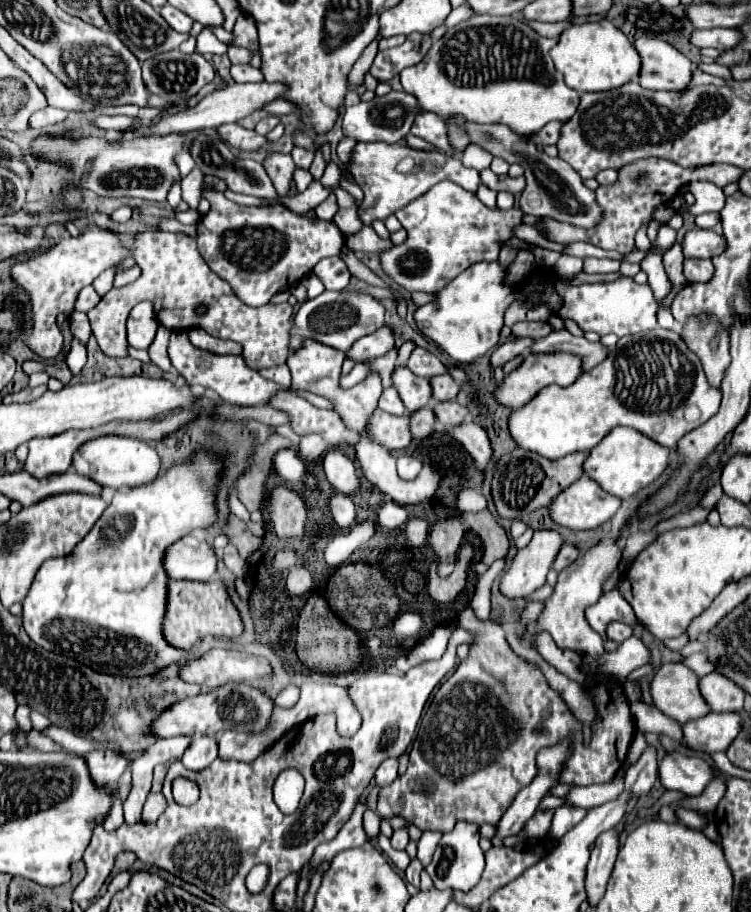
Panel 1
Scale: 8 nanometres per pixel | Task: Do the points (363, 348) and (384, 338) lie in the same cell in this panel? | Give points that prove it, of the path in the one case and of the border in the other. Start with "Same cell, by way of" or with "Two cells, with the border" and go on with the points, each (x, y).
Same cell, by way of (360, 346)

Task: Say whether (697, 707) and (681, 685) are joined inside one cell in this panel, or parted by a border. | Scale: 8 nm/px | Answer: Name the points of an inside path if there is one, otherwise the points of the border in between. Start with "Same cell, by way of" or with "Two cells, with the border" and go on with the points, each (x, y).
Same cell, by way of (690, 697)

